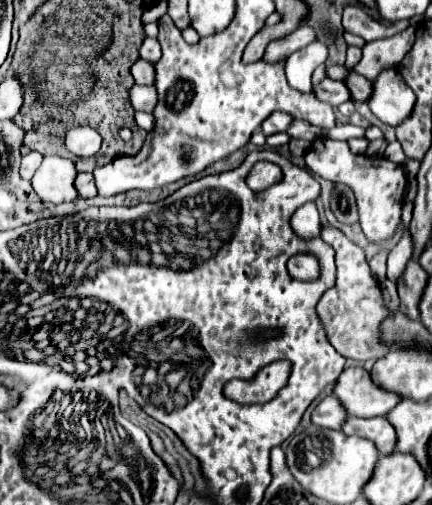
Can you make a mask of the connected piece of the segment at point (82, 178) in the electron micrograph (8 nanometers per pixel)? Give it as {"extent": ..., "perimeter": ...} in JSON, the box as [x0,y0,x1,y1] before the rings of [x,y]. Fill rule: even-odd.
{"extent":[74,172,98,198],"perimeter":[[[78,172],[74,184],[76,184],[76,190],[78,190],[78,196],[80,198],[92,198],[92,196],[98,194],[96,192],[96,184],[94,184],[94,178],[88,172]]]}

